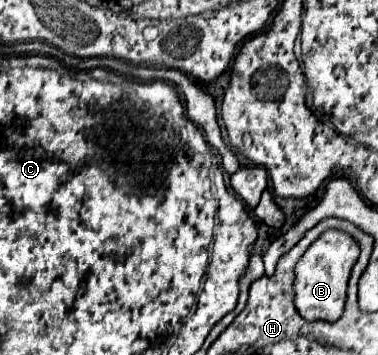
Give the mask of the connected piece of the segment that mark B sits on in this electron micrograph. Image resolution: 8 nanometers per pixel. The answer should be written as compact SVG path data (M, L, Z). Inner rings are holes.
M325 230L301 256L295 266L295 310L307 320L323 320L323 322L337 322L343 314L345 298L347 298L347 284L351 270L359 258L359 244L343 230Z

